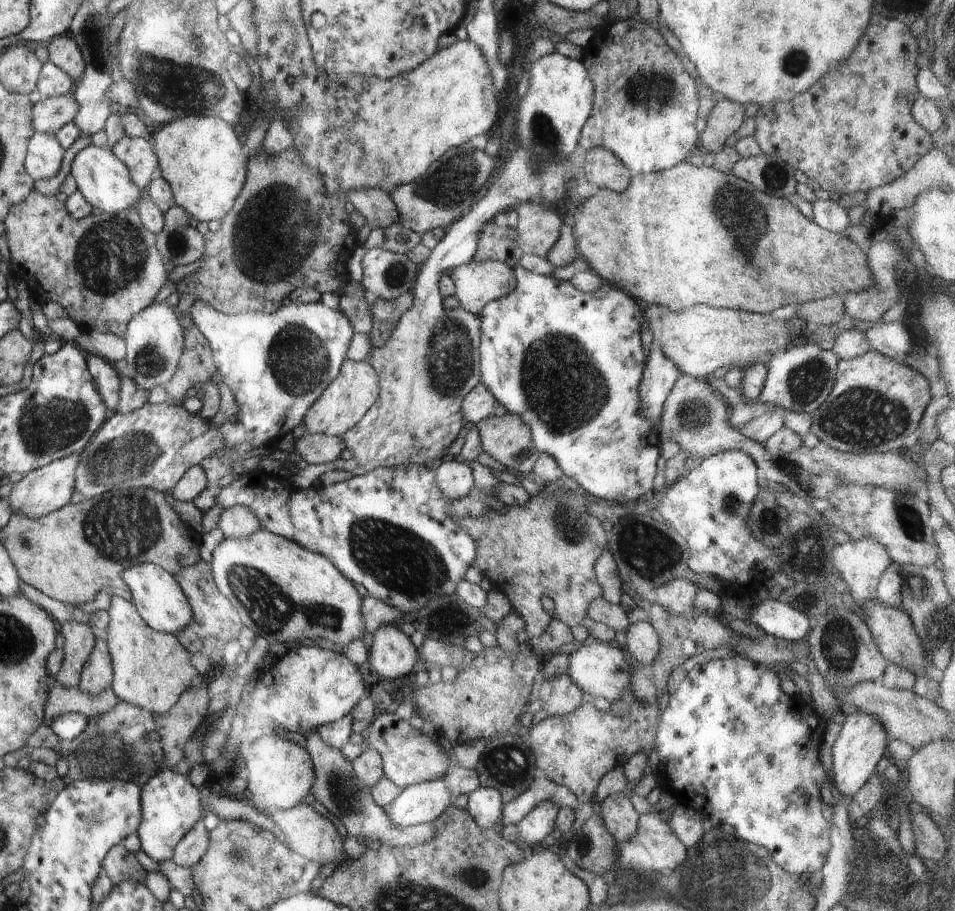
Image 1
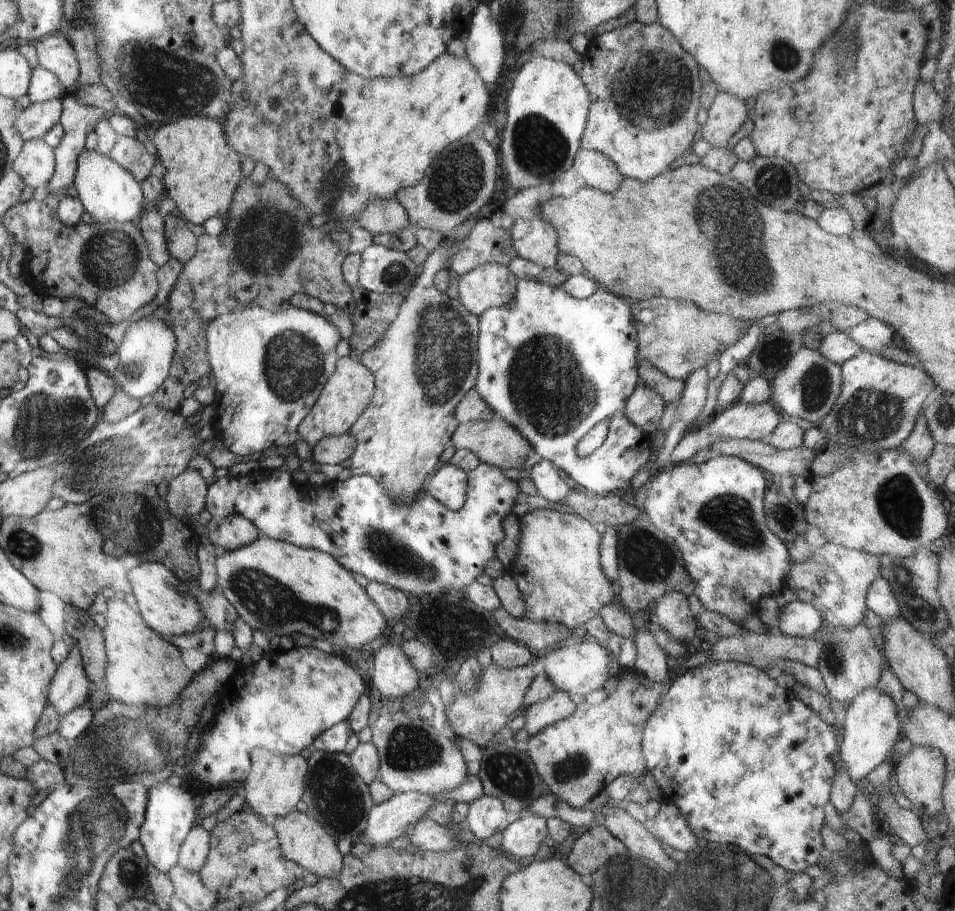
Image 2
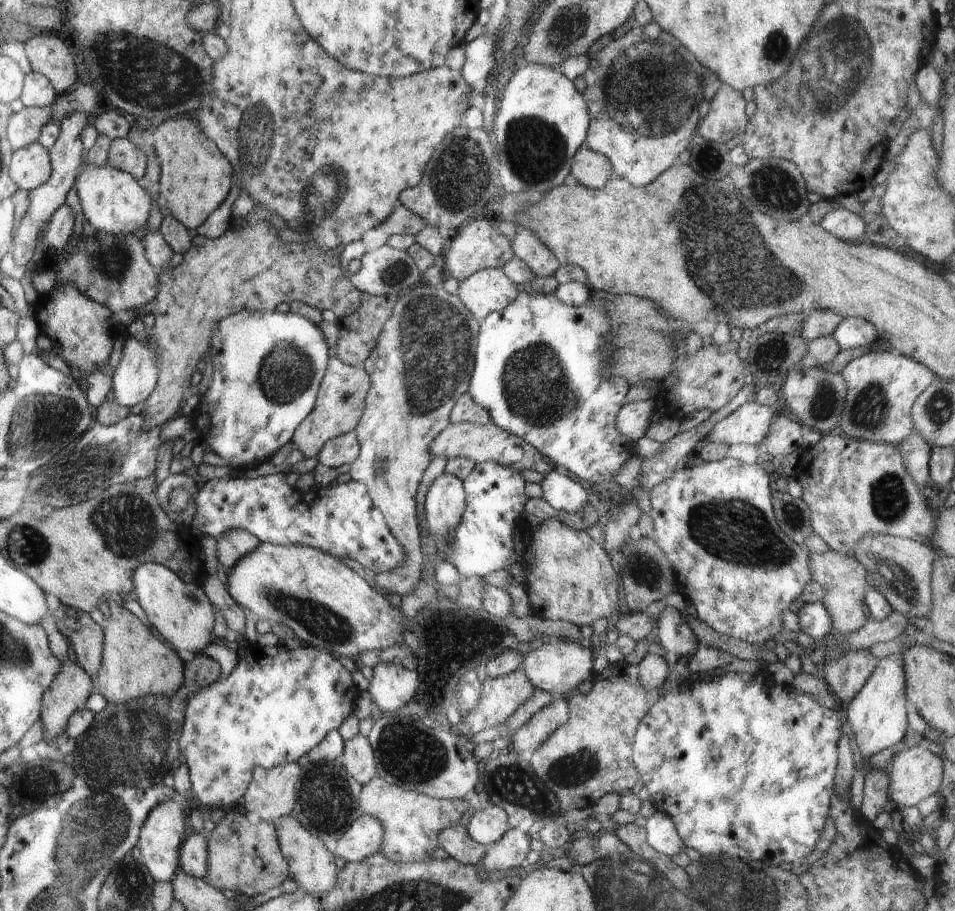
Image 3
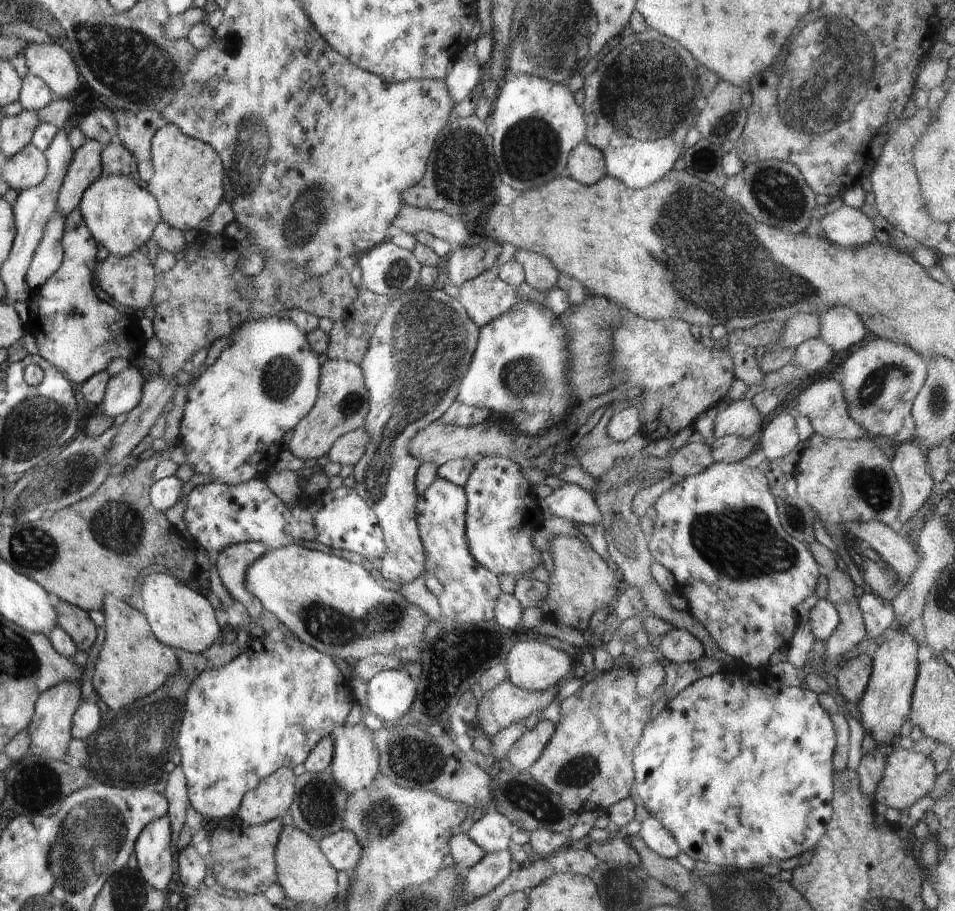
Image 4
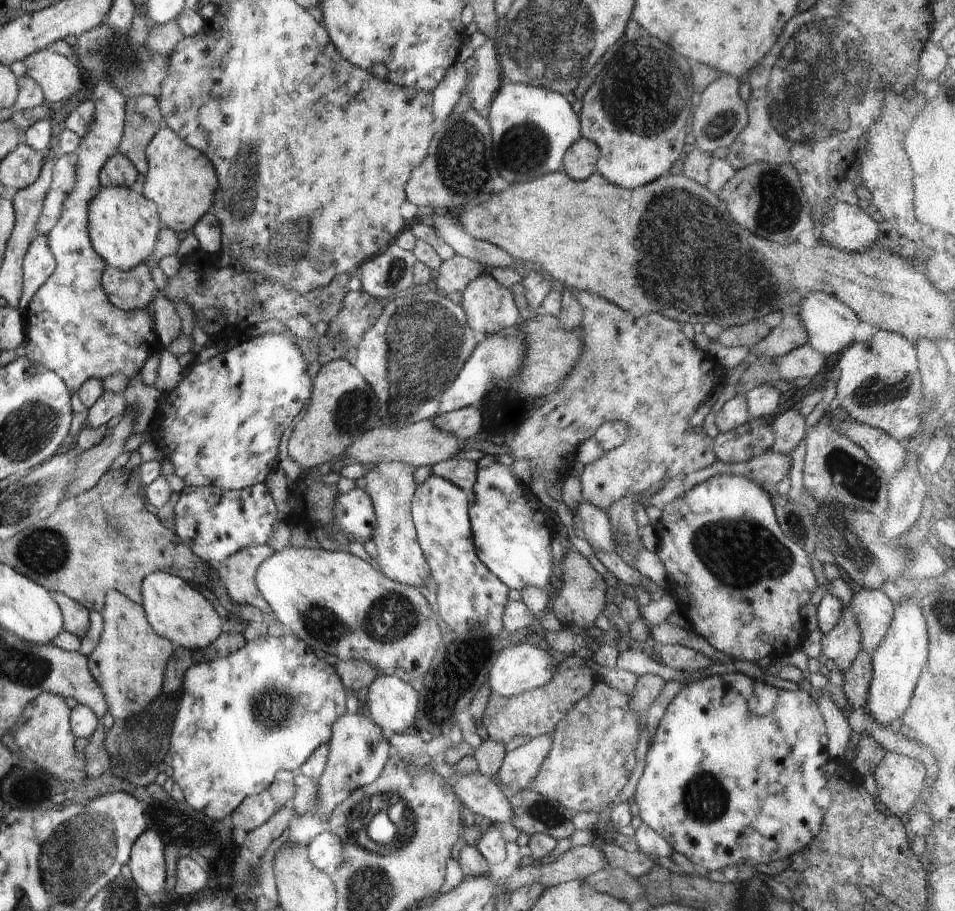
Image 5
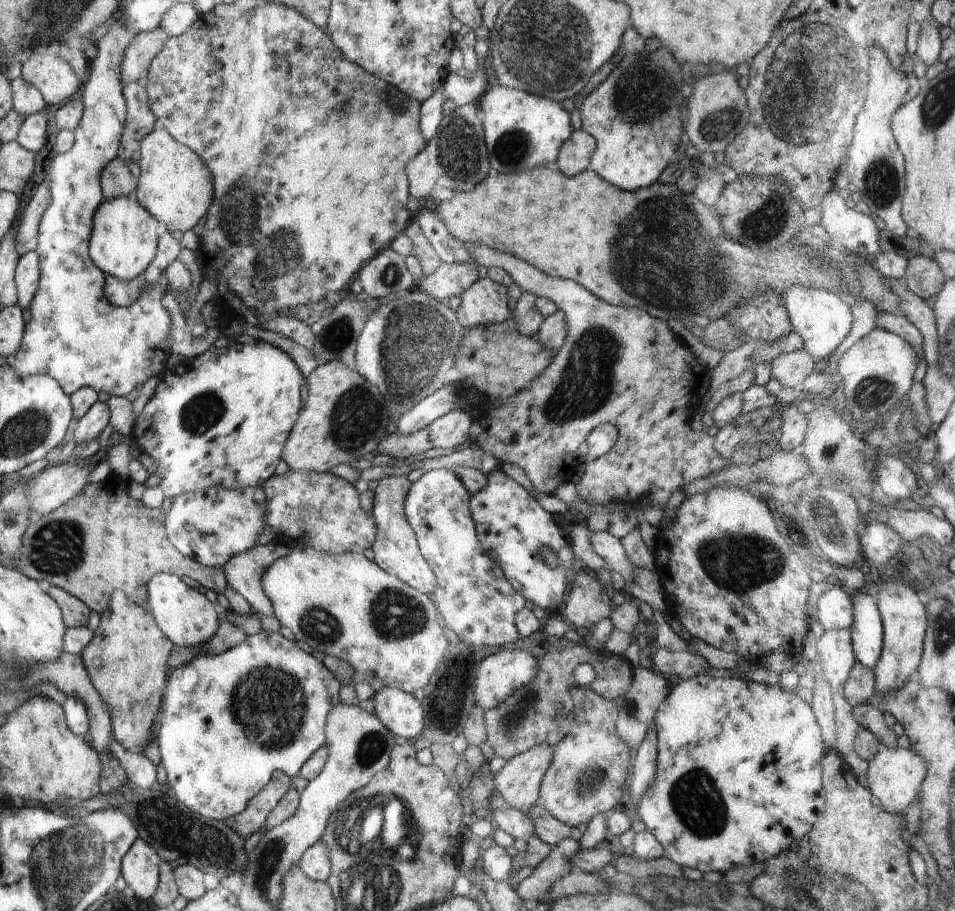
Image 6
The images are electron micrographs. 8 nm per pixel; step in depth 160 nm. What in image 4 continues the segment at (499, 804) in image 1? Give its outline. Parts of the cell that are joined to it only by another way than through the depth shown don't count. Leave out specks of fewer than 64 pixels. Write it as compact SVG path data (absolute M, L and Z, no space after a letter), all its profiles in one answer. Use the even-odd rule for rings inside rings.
M489 809L473 822L467 835L488 854L510 849L513 846L510 836L514 830L513 822L506 815Z

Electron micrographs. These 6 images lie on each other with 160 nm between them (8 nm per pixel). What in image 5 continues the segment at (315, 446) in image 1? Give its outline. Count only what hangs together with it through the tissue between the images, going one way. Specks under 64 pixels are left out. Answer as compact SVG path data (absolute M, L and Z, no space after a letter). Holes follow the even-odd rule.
M426 419L400 429L382 423L376 424L369 431L359 434L348 447L348 452L355 462L360 464L398 461L416 468L426 464L434 466L440 461L454 457L464 450L465 444L452 433L440 430L432 420Z

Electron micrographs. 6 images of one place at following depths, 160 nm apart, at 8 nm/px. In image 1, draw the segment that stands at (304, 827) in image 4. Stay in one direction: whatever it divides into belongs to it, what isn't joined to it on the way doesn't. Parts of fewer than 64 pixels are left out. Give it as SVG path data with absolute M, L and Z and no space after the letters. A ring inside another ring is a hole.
M317 733L309 734L306 738L305 750L313 763L314 785L311 792L316 798L316 805L324 813L338 812L338 798L340 798L342 824L348 832L348 837L380 840L382 844L386 844L388 847L420 846L428 844L428 840L434 840L434 836L436 836L434 821L404 828L394 826L386 816L384 805L373 800L369 788L356 778L353 763L348 762L341 750L324 744Z

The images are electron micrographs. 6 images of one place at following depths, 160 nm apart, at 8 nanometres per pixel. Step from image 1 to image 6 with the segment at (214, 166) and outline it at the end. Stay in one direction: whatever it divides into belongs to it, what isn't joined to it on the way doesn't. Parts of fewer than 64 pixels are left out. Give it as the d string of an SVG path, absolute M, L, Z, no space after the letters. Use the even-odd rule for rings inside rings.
M158 127L142 140L139 167L136 200L164 223L168 232L190 231L205 218L214 202L214 176L200 156L180 144L167 129Z

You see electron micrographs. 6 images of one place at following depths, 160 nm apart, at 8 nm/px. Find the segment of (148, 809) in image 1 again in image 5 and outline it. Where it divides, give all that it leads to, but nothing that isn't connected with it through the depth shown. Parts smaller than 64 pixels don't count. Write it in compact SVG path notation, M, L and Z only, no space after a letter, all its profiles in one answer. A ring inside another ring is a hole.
M148 829L136 839L129 866L137 887L143 893L151 895L164 886L164 840L156 831Z

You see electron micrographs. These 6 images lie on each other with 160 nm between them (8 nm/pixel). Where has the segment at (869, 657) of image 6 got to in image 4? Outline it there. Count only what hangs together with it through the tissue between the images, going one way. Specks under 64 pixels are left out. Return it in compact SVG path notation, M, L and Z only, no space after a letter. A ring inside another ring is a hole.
M865 592L858 604L870 639L877 640L879 636L889 633L895 620L894 603L884 601L877 594Z

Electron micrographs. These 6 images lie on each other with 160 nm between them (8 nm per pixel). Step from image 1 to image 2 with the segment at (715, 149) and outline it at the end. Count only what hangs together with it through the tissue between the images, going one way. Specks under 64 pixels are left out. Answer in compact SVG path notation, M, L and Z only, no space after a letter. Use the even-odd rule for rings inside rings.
M720 90L708 110L708 120L702 126L702 139L715 148L726 147L747 119L745 101Z

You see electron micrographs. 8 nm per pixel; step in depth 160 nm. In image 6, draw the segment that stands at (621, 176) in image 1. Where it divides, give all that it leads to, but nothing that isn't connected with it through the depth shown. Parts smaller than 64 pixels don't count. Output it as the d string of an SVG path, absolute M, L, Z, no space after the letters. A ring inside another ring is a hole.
M573 129L559 150L558 166L566 176L574 176L590 168L591 156L596 148L595 138L584 129Z

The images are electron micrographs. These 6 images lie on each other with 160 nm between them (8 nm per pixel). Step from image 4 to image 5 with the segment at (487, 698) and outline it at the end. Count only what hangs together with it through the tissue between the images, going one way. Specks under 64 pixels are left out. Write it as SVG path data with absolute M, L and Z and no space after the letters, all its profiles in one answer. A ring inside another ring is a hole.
M568 655L557 666L552 680L543 687L538 687L524 695L501 697L492 693L481 716L482 724L486 727L492 740L507 744L515 736L530 734L532 737L552 734L555 726L566 716L569 708L578 699L586 696L598 680L597 675L586 666L586 661L577 655Z

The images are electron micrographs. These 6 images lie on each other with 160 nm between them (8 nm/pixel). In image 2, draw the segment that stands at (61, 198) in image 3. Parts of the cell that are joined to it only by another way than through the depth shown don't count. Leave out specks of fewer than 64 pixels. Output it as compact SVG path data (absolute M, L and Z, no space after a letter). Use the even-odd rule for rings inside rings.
M67 93L62 98L63 113L60 118L60 125L64 130L62 142L56 146L56 173L47 184L48 190L58 196L66 196L66 190L75 184L76 172L78 171L79 156L86 150L88 132L95 130L99 121L107 114L104 109L84 106L76 100L74 93Z

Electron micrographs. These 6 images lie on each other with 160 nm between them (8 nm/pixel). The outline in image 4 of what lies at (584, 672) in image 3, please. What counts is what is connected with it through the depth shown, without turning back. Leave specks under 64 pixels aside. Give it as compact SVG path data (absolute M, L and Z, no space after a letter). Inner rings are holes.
M524 636L507 654L506 660L509 680L512 684L531 691L545 691L550 687L560 686L571 677L574 664L567 653L555 648L552 641L539 637Z

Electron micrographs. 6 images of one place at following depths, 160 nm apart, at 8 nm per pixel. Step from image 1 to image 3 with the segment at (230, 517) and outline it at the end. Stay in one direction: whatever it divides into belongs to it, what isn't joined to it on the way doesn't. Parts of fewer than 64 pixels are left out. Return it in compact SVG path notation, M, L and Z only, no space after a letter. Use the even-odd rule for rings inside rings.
M244 530L224 532L218 540L217 558L219 564L227 568L229 573L244 556L251 555L256 548L260 548L261 544L258 537Z

